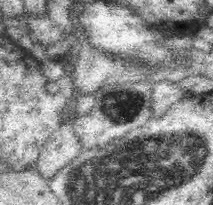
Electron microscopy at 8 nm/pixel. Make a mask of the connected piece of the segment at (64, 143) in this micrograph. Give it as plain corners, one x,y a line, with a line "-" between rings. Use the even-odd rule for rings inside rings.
72,120
64,122
50,134
34,167
44,179
48,180
62,167
72,163
82,151
82,147
79,135
74,131

